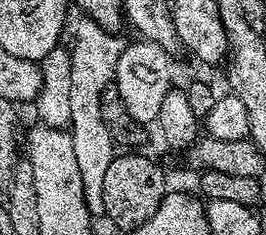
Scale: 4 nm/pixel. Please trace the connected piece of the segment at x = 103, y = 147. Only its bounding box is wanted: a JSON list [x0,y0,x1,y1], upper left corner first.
[69,16,125,218]

